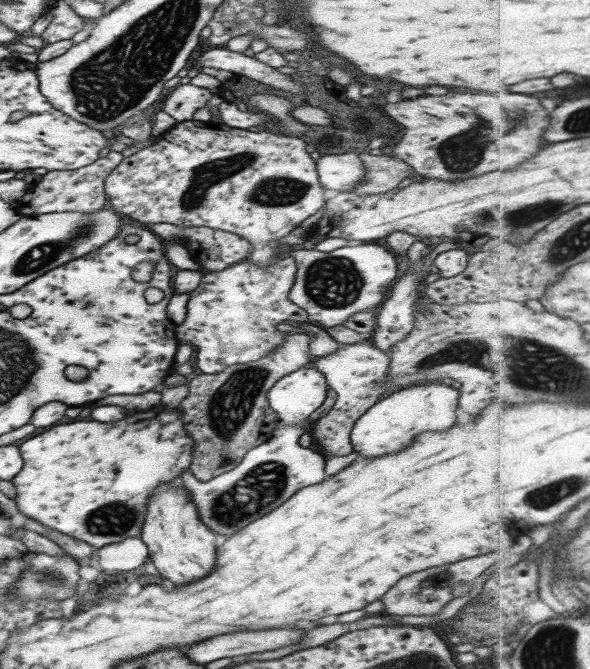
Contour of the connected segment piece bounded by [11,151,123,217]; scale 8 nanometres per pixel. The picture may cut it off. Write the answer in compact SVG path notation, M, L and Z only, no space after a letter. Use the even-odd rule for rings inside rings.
M105 151L102 158L95 160L88 166L75 170L52 170L40 176L39 182L28 190L25 195L11 205L23 217L31 217L47 212L61 212L63 208L67 212L89 213L95 212L107 205L103 190L105 177L121 163L123 156L119 152Z

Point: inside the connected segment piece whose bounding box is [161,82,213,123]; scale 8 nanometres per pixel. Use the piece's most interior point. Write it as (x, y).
(180, 104)

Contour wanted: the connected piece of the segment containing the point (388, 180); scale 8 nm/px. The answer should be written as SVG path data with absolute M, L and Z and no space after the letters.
M359 154L361 165L363 165L364 173L360 178L361 182L353 188L352 192L357 195L375 195L382 194L395 189L403 178L414 176L411 166L405 162L394 158L393 156L373 156L371 154Z

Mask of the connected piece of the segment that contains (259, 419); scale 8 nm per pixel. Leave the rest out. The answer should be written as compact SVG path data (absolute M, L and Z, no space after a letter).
M286 332L282 345L277 345L274 351L269 351L259 360L245 362L242 365L226 366L215 374L199 374L187 382L188 396L178 406L182 413L183 428L193 443L191 462L188 471L201 482L207 482L215 475L231 470L243 458L243 455L255 446L265 442L272 431L279 425L277 415L267 403L266 392L279 378L299 370L303 364L311 360L307 345L312 338L306 333Z

